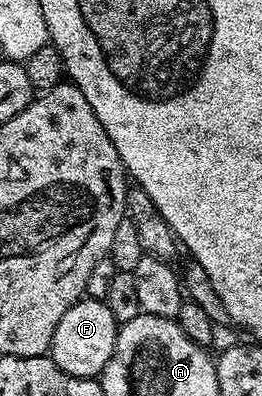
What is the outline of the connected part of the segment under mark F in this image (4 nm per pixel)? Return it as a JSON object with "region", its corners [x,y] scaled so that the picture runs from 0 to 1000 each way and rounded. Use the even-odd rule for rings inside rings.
{"region":[[[321,753],[263,773],[263,783],[248,783],[244,798],[233,801],[233,813],[218,813],[187,896],[218,914],[218,924],[233,924],[233,934],[282,949],[363,955],[416,914],[450,841],[454,818],[431,803],[408,765]]]}

